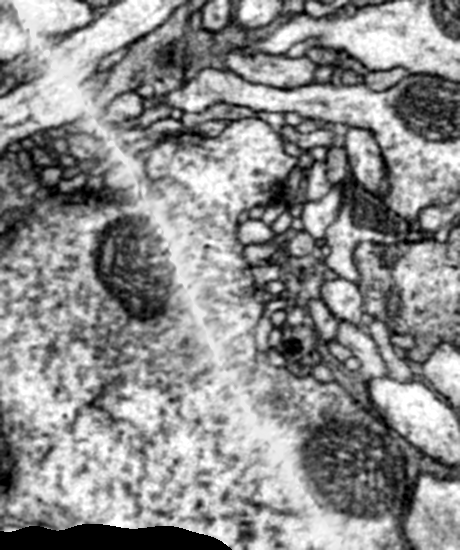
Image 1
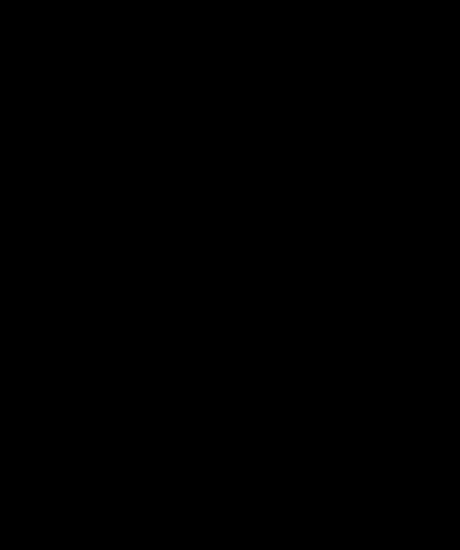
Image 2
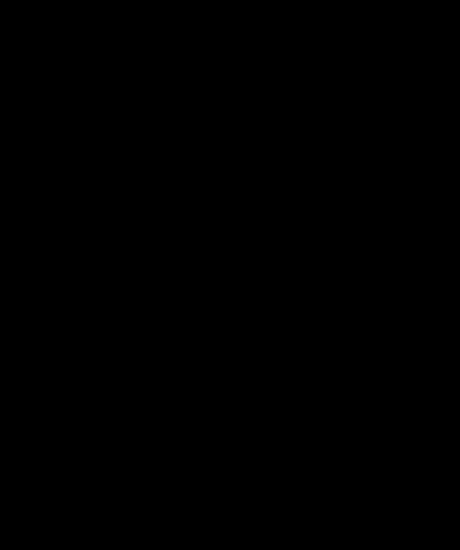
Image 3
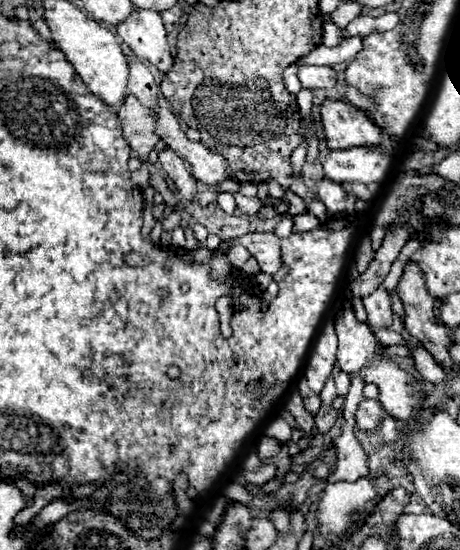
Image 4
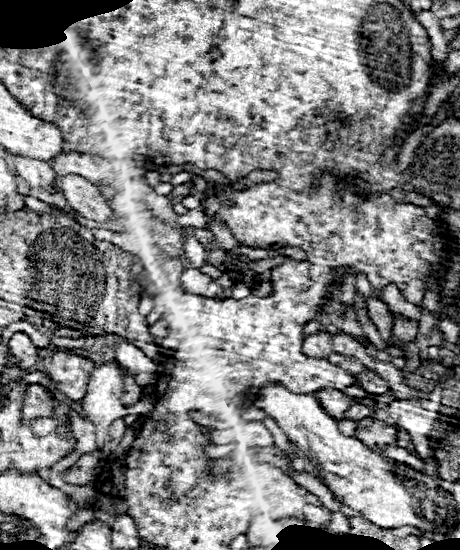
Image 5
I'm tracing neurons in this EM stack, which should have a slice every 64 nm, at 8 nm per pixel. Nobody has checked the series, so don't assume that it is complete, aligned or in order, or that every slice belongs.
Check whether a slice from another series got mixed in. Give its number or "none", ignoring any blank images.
none

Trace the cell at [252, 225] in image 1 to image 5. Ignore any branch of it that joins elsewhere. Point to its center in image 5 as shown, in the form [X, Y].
[193, 280]

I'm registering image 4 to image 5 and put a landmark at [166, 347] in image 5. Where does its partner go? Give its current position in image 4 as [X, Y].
[313, 218]

